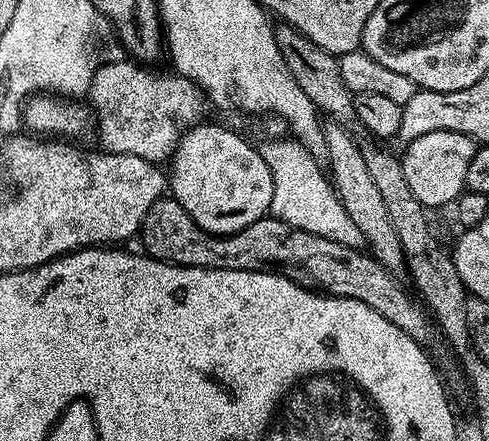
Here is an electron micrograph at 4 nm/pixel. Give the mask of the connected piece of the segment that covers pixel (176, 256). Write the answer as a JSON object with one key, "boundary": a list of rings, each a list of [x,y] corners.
{"boundary":[[[172,198],[158,200],[140,229],[140,241],[147,253],[156,260],[193,268],[219,268],[220,270],[248,270],[249,272],[274,272],[300,286],[327,296],[343,296],[364,302],[376,314],[388,318],[392,326],[404,330],[427,350],[434,350],[440,342],[440,332],[429,311],[413,295],[406,293],[407,285],[389,272],[369,251],[349,248],[340,242],[328,242],[316,234],[296,230],[273,218],[263,218],[244,226],[244,230],[227,236],[217,236],[204,230]]]}

